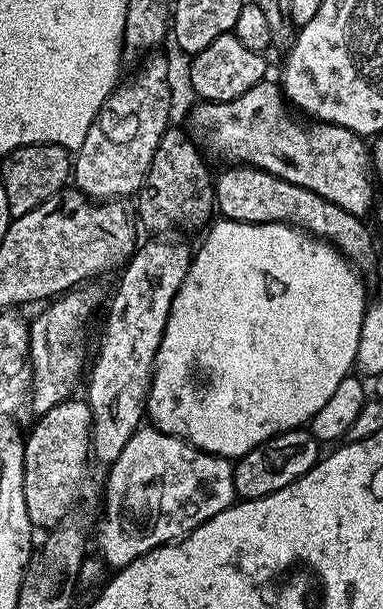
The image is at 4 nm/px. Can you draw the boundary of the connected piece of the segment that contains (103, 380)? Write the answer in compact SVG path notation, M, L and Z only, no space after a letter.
M151 237L147 244L140 246L135 254L127 260L125 266L122 268L121 274L123 276L119 279L119 284L115 287L115 296L111 299L111 308L107 311L107 325L103 329L103 341L99 345L99 353L94 355L95 365L91 369L91 377L87 381L87 395L85 394L85 401L91 410L91 454L94 462L104 463L110 465L117 461L117 457L121 457L121 449L125 449L125 445L129 441L129 437L133 437L133 433L139 430L141 424L144 422L147 414L147 394L151 388L151 377L155 374L155 358L157 357L157 349L161 345L161 337L165 333L165 325L169 321L169 313L173 301L177 297L177 293L181 289L181 285L185 281L185 277L191 268L191 261L193 258L192 248L187 248L183 243L174 243L171 237Z

